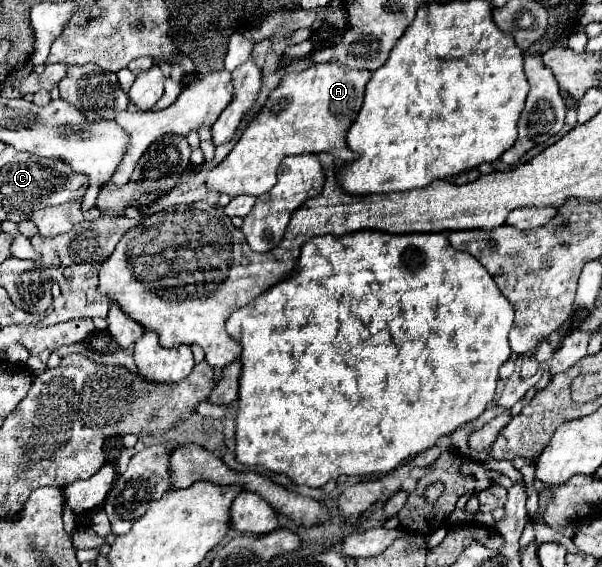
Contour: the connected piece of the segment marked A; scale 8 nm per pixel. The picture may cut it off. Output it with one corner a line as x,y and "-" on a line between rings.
323,62
323,64
311,64
303,72
291,72
285,74
277,88
271,90
269,98
265,100
263,108
253,116
249,126
245,128
243,136
235,144
235,148
227,154
227,158
217,164
213,170
207,172
207,188
215,192
229,194
231,198
237,198
241,194
253,194
261,196
267,190
271,190
277,182
277,168
279,162
285,156
291,154
309,154
309,152
329,152
335,156
335,160
349,162
355,158
355,154
345,144
345,132
353,124
361,104
363,104
363,92
365,84
369,82
371,72
367,70
351,70
339,62

